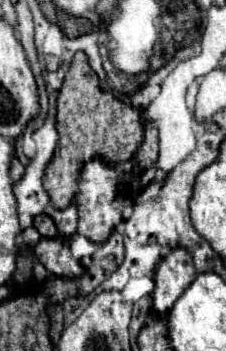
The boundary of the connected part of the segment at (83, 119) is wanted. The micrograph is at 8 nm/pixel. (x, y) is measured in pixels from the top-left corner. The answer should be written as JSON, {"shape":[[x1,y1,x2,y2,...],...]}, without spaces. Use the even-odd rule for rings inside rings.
{"shape":[[83,51,75,53,73,63,63,79,63,87,57,97,57,129,59,129,59,147,49,167,45,169,45,191,51,201,61,209,67,207,77,189,77,165,91,161,91,157,101,155,109,165,129,161,139,145,143,143,145,119,143,111,133,107,131,103,119,101,113,93,101,89,99,77,89,67,87,55]]}

